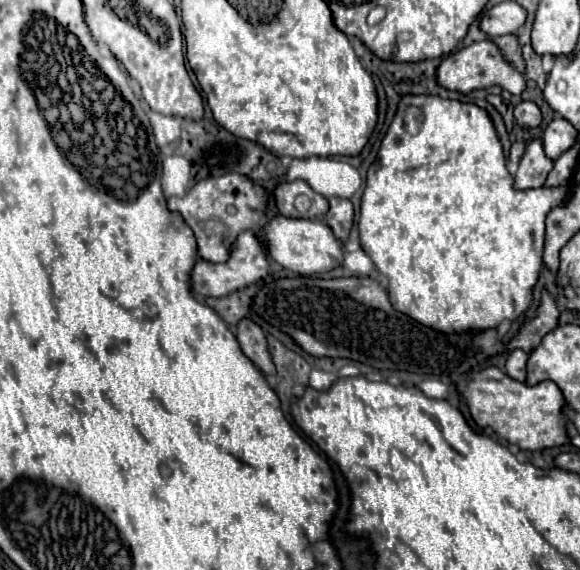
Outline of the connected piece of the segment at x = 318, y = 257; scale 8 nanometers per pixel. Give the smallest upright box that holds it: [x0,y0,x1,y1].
[256,214,342,276]

